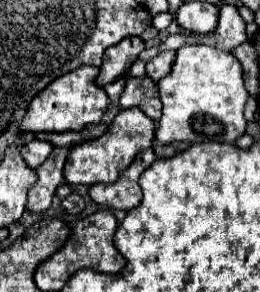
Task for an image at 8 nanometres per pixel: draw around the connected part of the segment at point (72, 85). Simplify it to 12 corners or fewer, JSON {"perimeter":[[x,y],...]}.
{"perimeter":[[80,66],[32,98],[26,132],[98,124],[108,110],[98,68]]}

